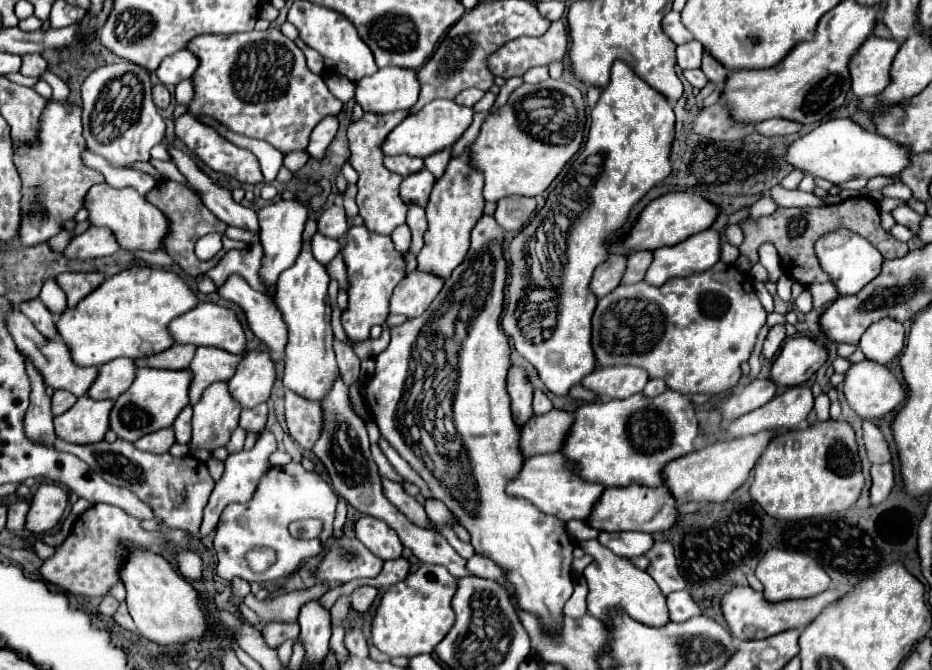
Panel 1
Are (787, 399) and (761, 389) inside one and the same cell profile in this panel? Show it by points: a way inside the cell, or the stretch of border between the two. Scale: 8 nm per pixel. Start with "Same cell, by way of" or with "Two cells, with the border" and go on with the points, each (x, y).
Two cells, with the border (726, 425), (745, 416), (748, 412), (752, 412), (752, 410), (757, 410), (760, 406), (765, 406), (780, 390)

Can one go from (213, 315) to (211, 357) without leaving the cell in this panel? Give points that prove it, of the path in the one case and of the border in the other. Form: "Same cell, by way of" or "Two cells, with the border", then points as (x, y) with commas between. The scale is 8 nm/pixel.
Two cells, with the border (196, 347), (221, 348), (222, 350), (226, 350), (226, 352), (230, 352), (230, 354), (242, 355)

